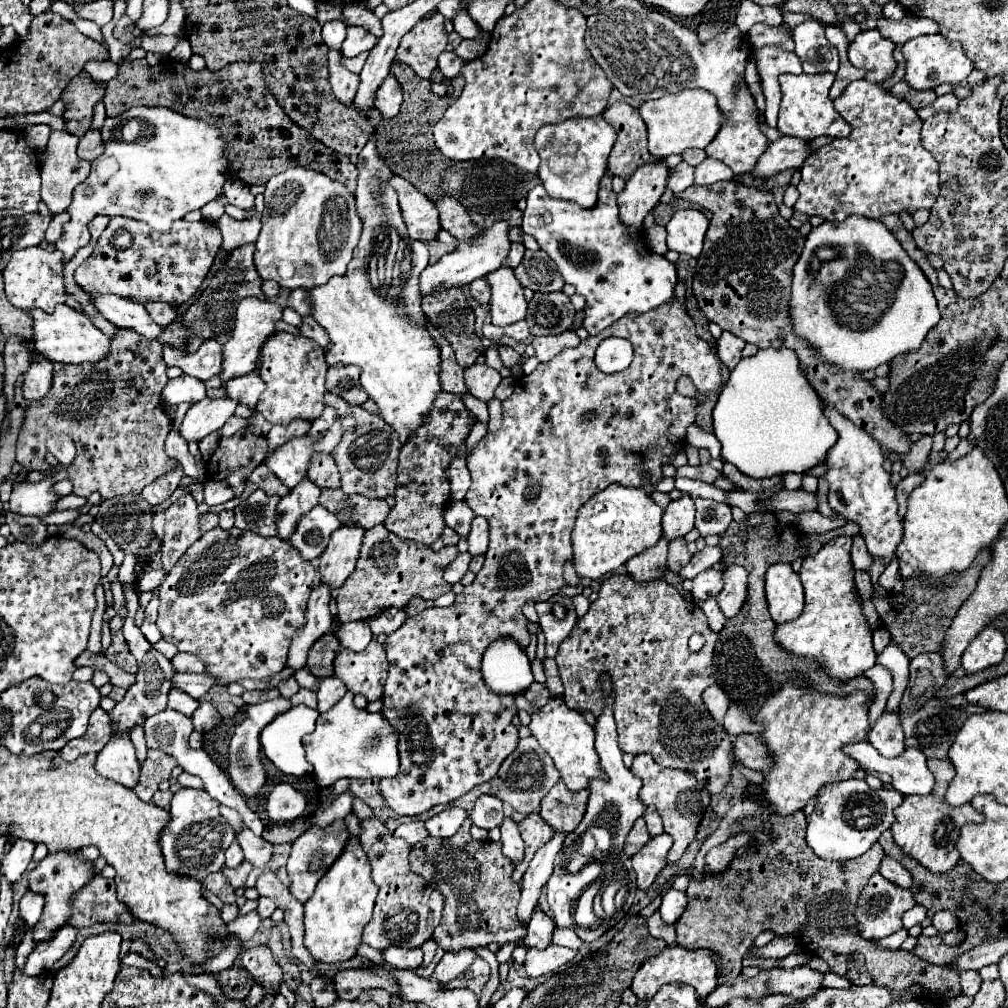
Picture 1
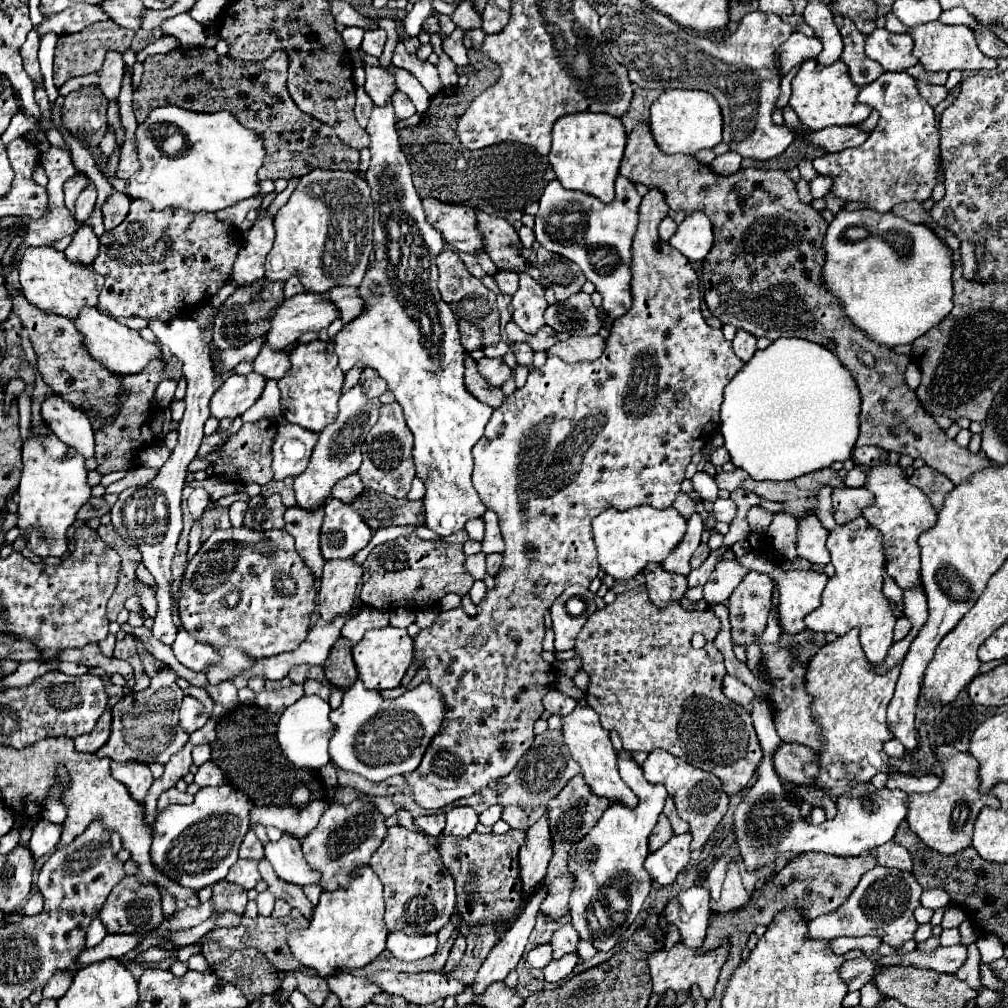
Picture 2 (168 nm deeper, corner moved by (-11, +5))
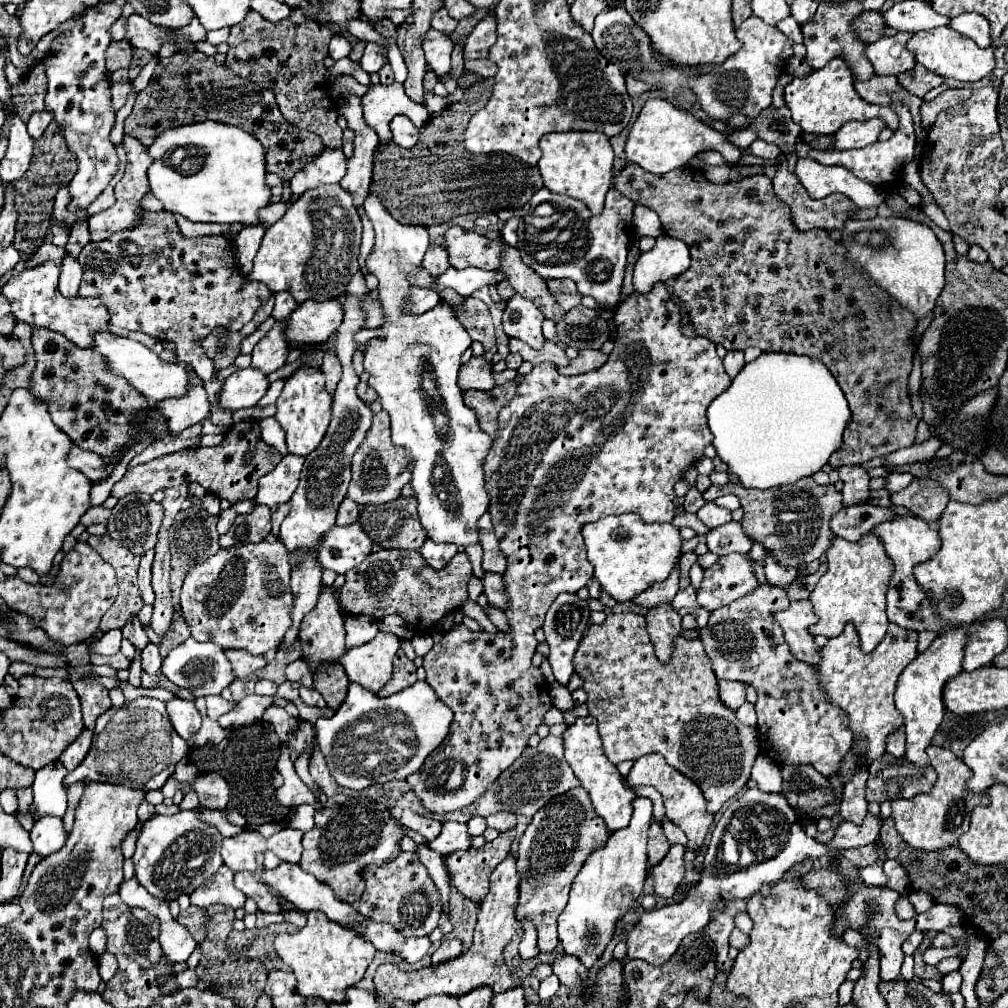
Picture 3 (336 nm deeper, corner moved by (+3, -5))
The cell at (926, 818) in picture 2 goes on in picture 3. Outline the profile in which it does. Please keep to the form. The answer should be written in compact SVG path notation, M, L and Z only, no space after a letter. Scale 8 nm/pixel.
M928 746L926 754L930 756L930 764L938 772L938 780L928 794L916 794L910 800L892 802L892 818L896 822L898 834L918 850L940 850L944 846L952 846L958 842L960 834L964 834L970 826L970 814L976 806L990 804L986 792L974 794L966 788L966 780L972 776L972 770L954 756L948 748Z

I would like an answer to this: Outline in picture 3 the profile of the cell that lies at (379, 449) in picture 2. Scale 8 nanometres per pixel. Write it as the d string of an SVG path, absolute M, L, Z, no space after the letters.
M380 410L378 414L374 414L374 422L364 444L354 454L348 498L352 498L362 506L368 506L368 504L378 506L378 504L392 502L400 496L402 488L410 482L410 474L412 474L412 456L408 454L408 450L396 446L390 440L390 420L388 420L388 414Z

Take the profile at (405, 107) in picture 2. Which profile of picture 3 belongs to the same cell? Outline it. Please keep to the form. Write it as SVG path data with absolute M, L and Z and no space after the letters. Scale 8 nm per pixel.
M396 116L390 124L394 142L406 150L414 148L418 144L418 128L410 122L408 116Z

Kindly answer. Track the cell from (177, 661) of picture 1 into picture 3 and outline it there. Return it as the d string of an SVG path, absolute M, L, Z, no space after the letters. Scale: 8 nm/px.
M226 650L226 656L232 662L232 668L236 670L236 678L246 678L248 674L268 664L264 656L254 656L254 654L248 654L246 650Z

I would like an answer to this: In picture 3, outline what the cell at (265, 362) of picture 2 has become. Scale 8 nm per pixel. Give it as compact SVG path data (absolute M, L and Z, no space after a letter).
M288 320L276 322L270 332L254 346L252 352L252 366L270 374L286 364L286 356L290 352L290 342L286 338L286 324Z

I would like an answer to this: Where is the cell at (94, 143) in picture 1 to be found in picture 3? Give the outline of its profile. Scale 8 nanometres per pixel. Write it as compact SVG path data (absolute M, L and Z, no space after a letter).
M116 82L116 84L112 84L112 108L114 110L120 110L126 104L130 90L132 90L132 82Z

